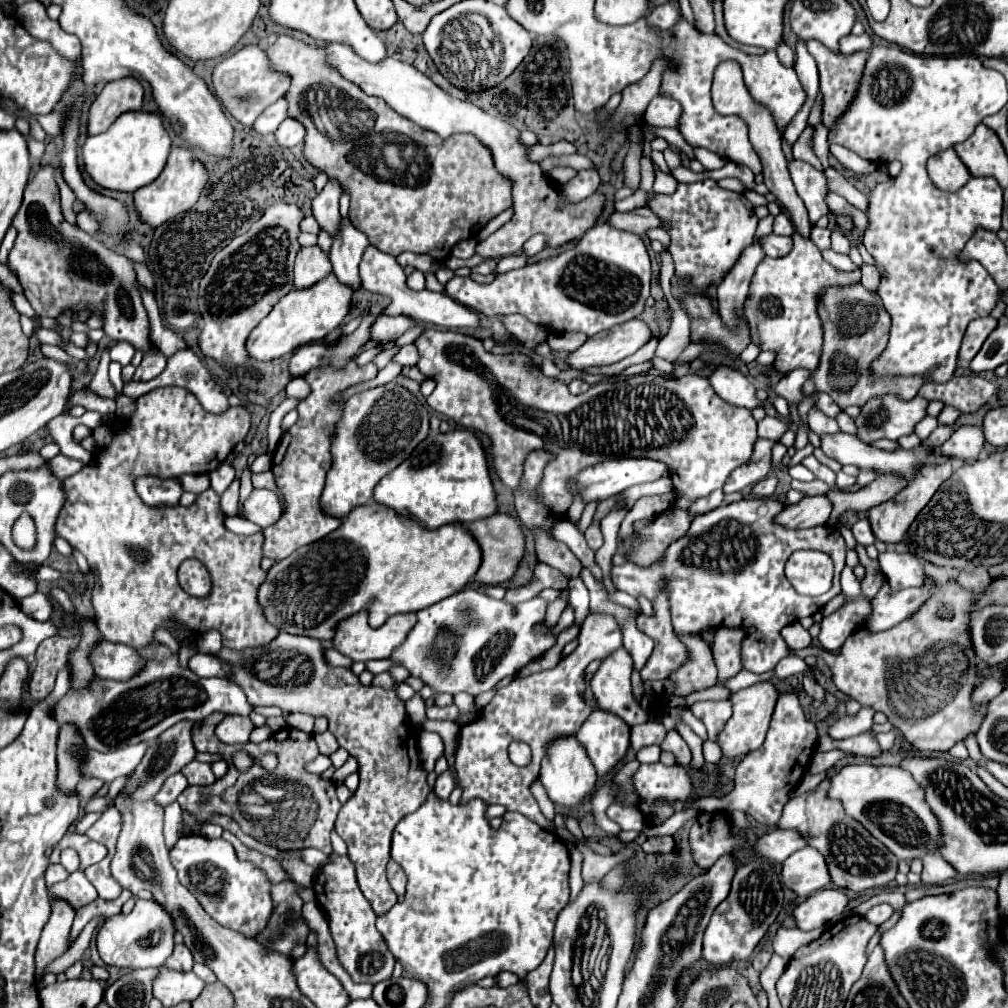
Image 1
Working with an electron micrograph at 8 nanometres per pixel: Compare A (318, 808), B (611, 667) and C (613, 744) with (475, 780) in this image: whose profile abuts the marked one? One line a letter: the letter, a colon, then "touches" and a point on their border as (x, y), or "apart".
A: apart
B: touches (612, 652)
C: touches (583, 722)

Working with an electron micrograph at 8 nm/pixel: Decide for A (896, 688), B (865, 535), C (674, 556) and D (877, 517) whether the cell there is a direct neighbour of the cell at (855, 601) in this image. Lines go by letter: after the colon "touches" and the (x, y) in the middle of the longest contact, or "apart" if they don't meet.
A: touches (841, 645)
B: apart
C: touches (840, 579)
D: apart

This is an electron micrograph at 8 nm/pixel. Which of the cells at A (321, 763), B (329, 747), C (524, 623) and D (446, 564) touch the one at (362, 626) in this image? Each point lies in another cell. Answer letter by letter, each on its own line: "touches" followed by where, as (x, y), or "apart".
A: apart
B: apart
C: touches (406, 635)
D: touches (368, 619)

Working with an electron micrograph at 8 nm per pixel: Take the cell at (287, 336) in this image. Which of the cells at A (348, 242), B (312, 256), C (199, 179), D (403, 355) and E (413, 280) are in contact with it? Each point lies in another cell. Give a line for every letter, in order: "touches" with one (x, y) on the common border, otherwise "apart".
A: touches (341, 281)
B: touches (314, 282)
C: apart
D: apart
E: apart

